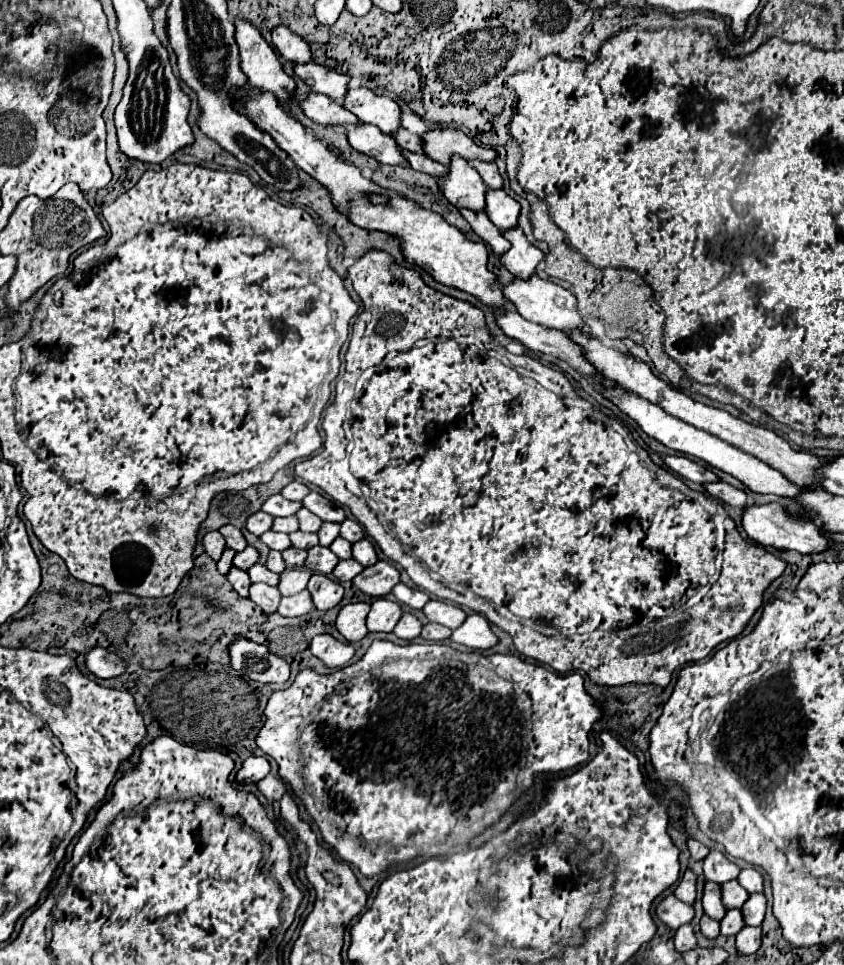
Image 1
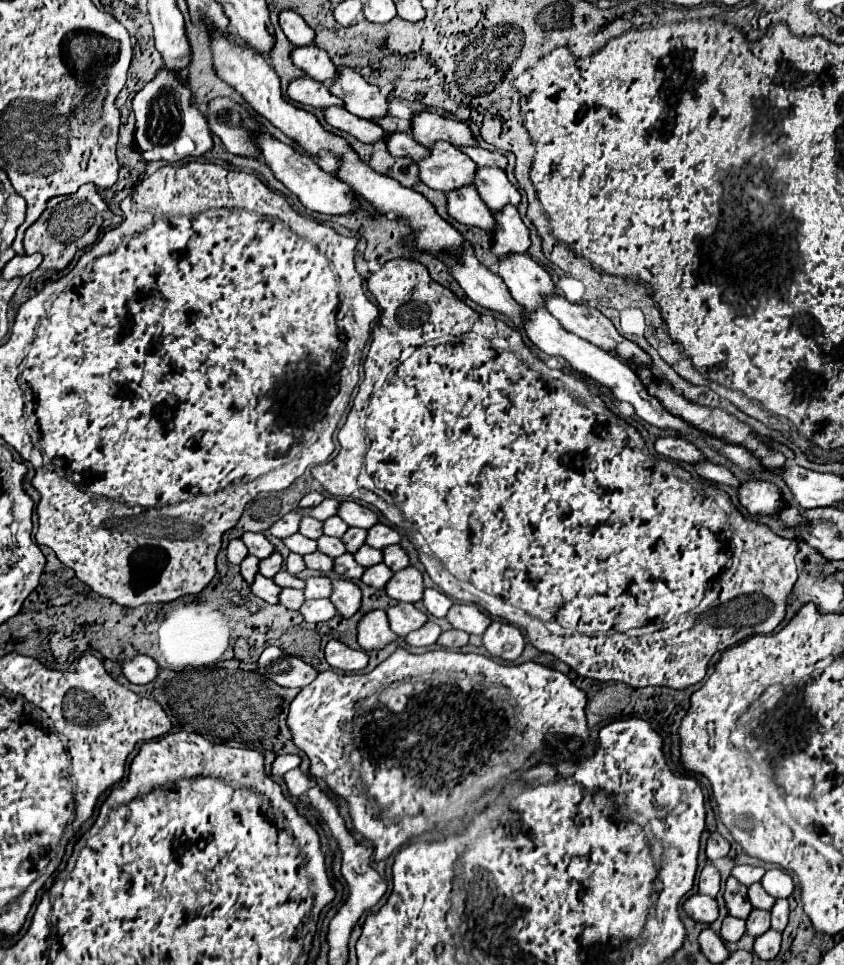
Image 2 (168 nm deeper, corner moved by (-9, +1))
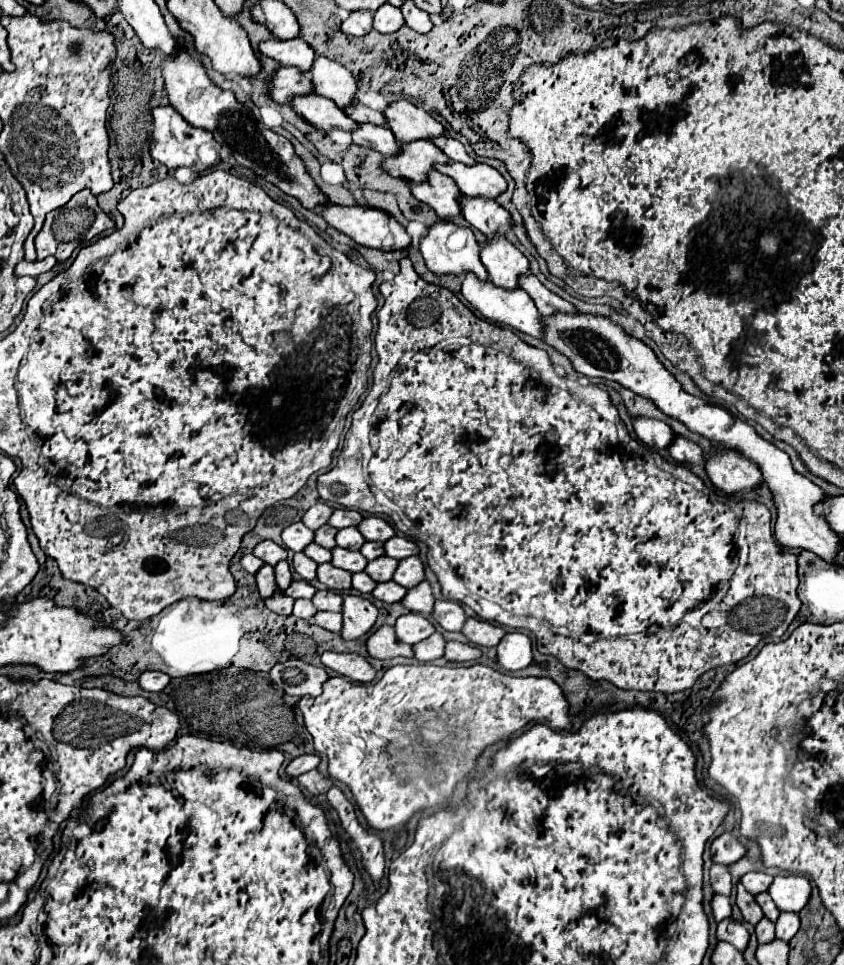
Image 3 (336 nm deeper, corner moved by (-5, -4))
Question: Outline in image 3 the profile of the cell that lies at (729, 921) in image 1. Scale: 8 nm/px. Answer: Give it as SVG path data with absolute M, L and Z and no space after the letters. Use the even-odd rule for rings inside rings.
M767 917L761 919L755 927L755 933L757 933L759 943L771 943L775 939L775 923L771 923Z

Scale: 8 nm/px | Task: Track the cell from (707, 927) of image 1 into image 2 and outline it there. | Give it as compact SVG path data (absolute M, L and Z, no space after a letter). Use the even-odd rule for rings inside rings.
M727 916L721 926L721 938L727 942L737 942L745 934L745 920Z

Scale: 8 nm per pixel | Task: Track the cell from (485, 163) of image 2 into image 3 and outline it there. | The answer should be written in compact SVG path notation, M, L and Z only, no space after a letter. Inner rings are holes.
M443 135L443 137L433 137L433 143L435 143L449 159L453 159L453 161L461 161L461 163L465 163L465 165L473 165L473 163L475 163L475 159L467 155L465 147L463 147L457 139L451 139L451 137L445 137L445 135Z

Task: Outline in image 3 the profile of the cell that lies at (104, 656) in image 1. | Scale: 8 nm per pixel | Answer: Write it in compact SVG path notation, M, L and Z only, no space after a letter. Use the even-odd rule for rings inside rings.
M145 671L141 677L139 677L139 685L145 689L145 691L163 691L167 685L169 685L171 677L161 673L161 671Z

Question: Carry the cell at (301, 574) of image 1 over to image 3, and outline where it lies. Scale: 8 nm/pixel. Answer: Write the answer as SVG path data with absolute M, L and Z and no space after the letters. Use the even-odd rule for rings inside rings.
M331 589L317 591L313 597L313 603L319 607L319 611L341 611L343 607L343 595L335 593Z

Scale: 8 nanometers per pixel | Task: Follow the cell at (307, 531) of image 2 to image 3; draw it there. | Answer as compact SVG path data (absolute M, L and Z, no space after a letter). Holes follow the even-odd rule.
M323 525L321 529L317 529L315 531L315 537L317 537L317 545L321 545L321 547L327 547L327 549L333 549L333 547L337 547L337 543L335 543L335 535L337 535L337 529L335 527L331 527L331 525Z

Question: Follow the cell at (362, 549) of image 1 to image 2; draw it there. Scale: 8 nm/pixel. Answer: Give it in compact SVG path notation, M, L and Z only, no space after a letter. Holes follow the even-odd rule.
M385 546L381 552L383 552L383 562L385 562L393 572L397 572L399 568L409 566L409 558L407 558L407 554L405 554L399 546Z

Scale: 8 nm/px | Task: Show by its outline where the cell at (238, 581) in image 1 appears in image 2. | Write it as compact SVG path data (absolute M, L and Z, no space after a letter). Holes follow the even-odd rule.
M257 574L253 584L251 584L251 592L255 596L259 596L261 600L265 600L267 604L277 604L277 596L279 596L281 588L271 578L265 578L265 576Z

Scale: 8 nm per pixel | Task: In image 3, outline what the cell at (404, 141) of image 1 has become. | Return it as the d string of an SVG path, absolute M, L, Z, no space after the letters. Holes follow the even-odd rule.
M353 101L349 107L343 109L355 123L373 123L373 125L383 125L385 123L385 117L381 117L379 111L375 109L369 109L367 105L359 103L359 101Z

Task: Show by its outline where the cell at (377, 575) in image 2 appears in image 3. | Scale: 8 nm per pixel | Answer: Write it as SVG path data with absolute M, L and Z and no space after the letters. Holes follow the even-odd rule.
M395 581L381 583L373 591L373 597L379 599L379 601L385 601L385 603L399 603L399 601L403 601L405 595L407 595L407 589L401 587L401 585L397 585Z

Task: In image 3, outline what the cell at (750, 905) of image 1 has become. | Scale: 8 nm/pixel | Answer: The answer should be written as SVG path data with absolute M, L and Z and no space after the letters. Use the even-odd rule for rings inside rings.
M781 913L781 917L777 919L777 939L783 941L791 941L795 937L795 933L799 931L799 915L797 913Z

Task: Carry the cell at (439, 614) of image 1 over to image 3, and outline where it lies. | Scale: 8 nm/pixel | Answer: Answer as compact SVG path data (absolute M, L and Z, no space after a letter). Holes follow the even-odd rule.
M467 619L465 627L463 627L463 635L475 643L475 645L483 645L483 647L497 647L499 641L503 639L505 631L499 625L487 623L487 621L479 621L479 619Z

